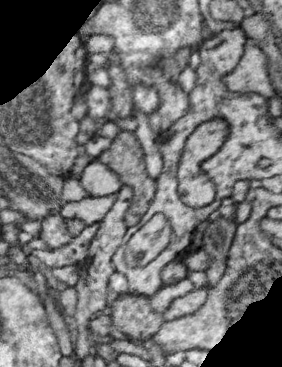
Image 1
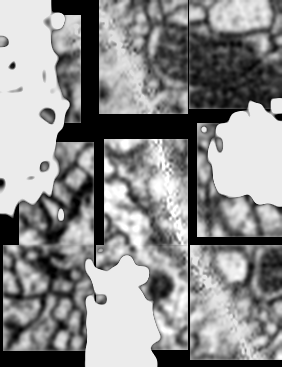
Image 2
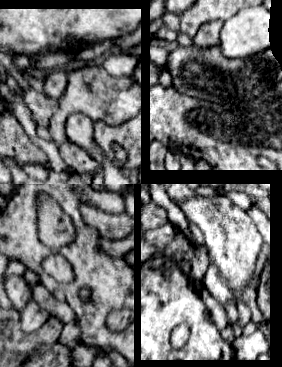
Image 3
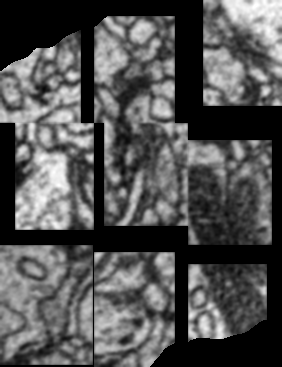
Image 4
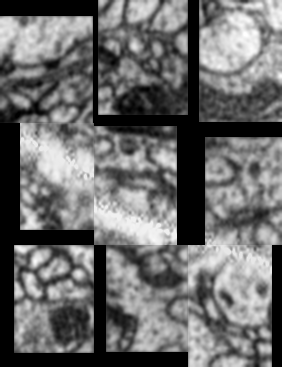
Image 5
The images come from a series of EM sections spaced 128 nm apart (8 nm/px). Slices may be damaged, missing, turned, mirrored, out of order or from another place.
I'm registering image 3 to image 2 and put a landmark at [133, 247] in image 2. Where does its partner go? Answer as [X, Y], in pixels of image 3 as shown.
[117, 261]

